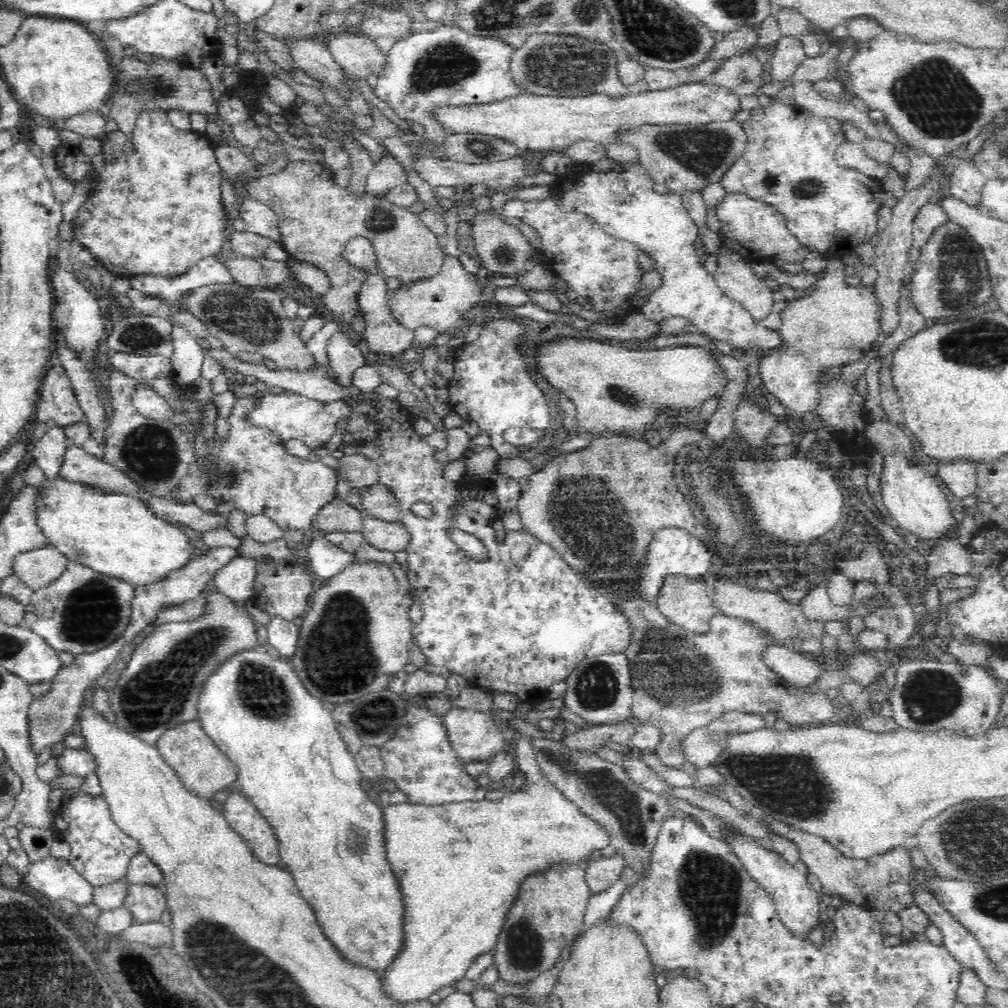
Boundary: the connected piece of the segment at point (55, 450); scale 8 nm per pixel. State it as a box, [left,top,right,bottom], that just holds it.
[32,425,68,480]

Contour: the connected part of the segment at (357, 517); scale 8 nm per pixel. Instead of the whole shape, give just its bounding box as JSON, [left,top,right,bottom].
[314,498,363,533]

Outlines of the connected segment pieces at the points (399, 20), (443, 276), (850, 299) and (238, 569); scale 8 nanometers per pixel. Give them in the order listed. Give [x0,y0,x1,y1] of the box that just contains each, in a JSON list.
[[358,2,413,40],[390,255,486,333],[759,257,882,416],[214,557,259,605]]

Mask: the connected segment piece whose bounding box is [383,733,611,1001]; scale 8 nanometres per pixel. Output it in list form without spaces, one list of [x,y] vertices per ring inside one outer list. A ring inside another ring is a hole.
[[[519,734],[515,737],[513,742],[513,752],[515,753],[516,764],[524,774],[523,785],[517,791],[506,791],[505,795],[500,800],[484,799],[470,799],[466,801],[456,801],[439,805],[426,805],[424,803],[400,803],[400,804],[385,804],[384,821],[386,821],[386,844],[387,856],[394,873],[402,878],[400,882],[402,895],[404,895],[404,905],[406,905],[406,915],[404,916],[404,929],[406,929],[406,938],[404,938],[404,948],[399,953],[398,958],[383,972],[384,983],[386,983],[386,991],[400,1001],[407,1001],[408,999],[423,999],[429,998],[444,986],[450,986],[462,979],[465,976],[466,969],[469,964],[481,954],[493,950],[495,948],[496,940],[503,924],[508,916],[508,912],[516,898],[524,880],[534,874],[544,874],[550,871],[550,868],[560,868],[560,866],[568,866],[568,864],[583,864],[584,861],[589,861],[590,852],[602,850],[606,846],[610,846],[611,839],[609,832],[601,826],[600,821],[596,821],[594,817],[590,817],[588,813],[582,812],[582,809],[568,799],[560,789],[546,775],[540,770],[539,764],[535,759],[532,746],[533,738],[528,734]],[[408,880],[418,880],[418,890],[408,888]]]

